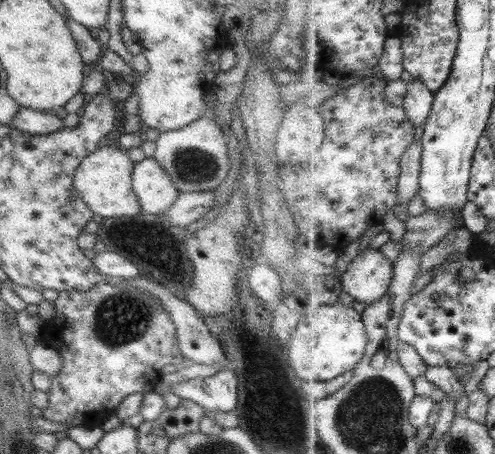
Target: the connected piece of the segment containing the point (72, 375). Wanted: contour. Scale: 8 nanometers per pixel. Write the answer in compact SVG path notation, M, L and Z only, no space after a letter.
M100 283L89 288L86 292L80 292L76 290L64 290L60 291L58 298L52 302L54 305L54 317L51 321L45 324L44 336L39 337L39 342L42 342L45 338L48 341L49 346L56 350L56 353L60 355L62 359L62 368L58 373L51 376L51 387L48 390L48 402L44 409L37 411L37 415L41 415L46 420L52 420L52 422L59 422L64 426L65 431L74 426L88 424L89 416L100 416L100 413L115 414L117 407L128 396L135 392L141 392L142 394L155 390L156 384L161 380L163 366L166 364L173 364L178 369L186 368L191 364L190 360L184 358L184 355L179 350L178 340L176 336L176 324L172 320L172 316L168 314L168 310L164 308L164 304L158 300L158 298L152 298L148 292L142 292L140 288L134 288L134 286L126 286L126 284L110 284Z

